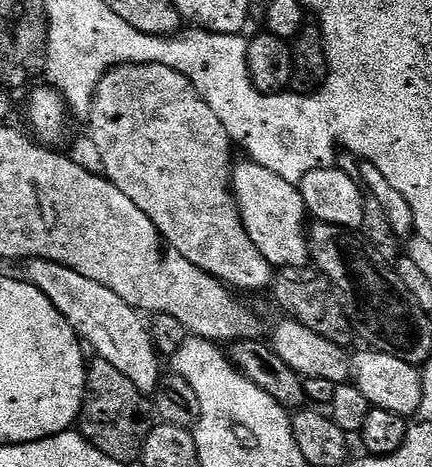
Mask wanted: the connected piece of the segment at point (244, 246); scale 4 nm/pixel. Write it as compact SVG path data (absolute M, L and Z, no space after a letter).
M162 64L114 66L100 75L86 122L92 125L90 137L102 155L104 177L130 196L146 216L150 216L171 249L182 252L190 264L202 268L202 272L214 276L233 291L267 291L271 287L274 268L266 256L254 248L254 240L250 240L242 224L240 210L230 189L230 163L234 151L232 137L226 128L222 128L222 120L214 116L210 104L198 96L186 76Z

